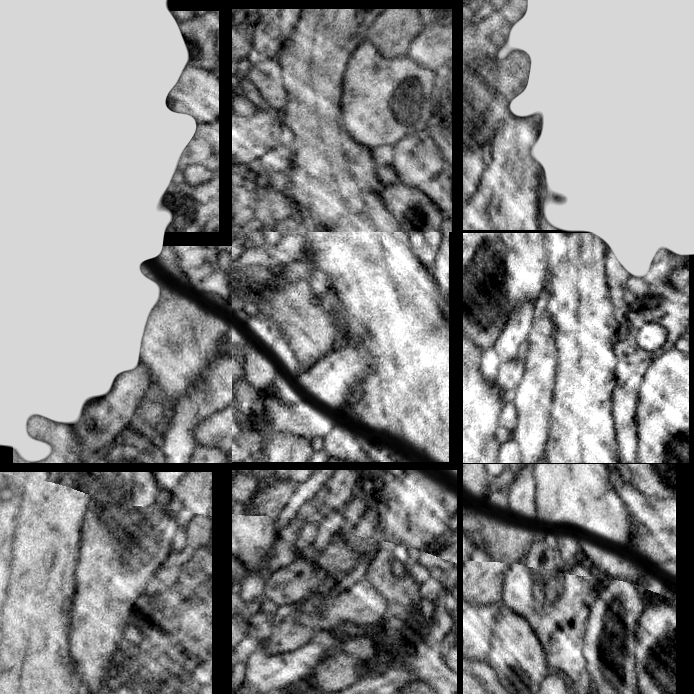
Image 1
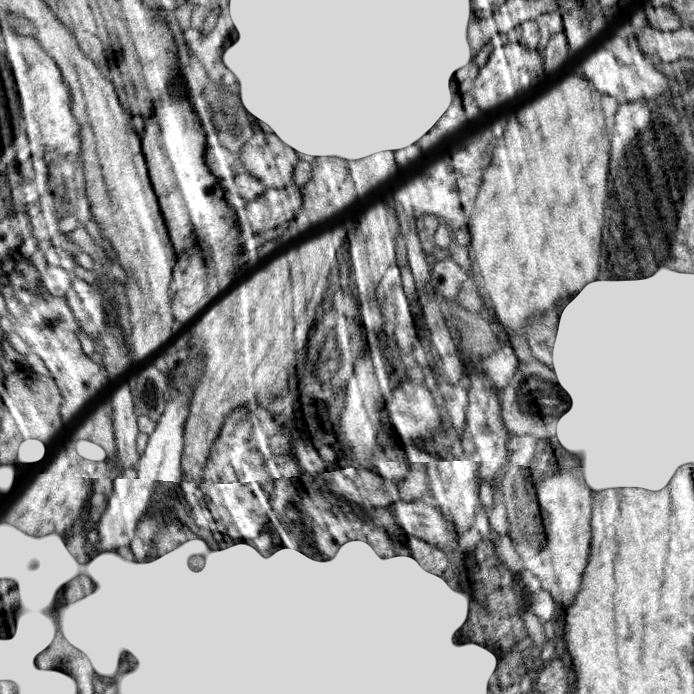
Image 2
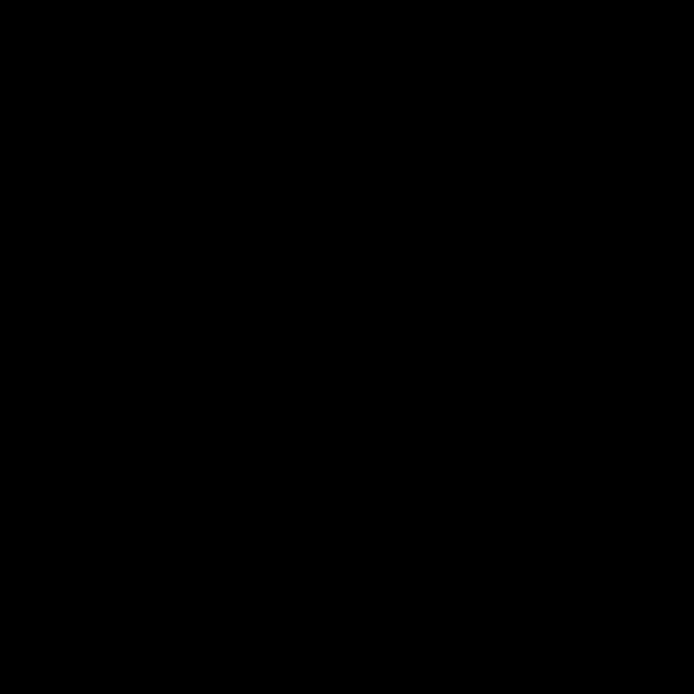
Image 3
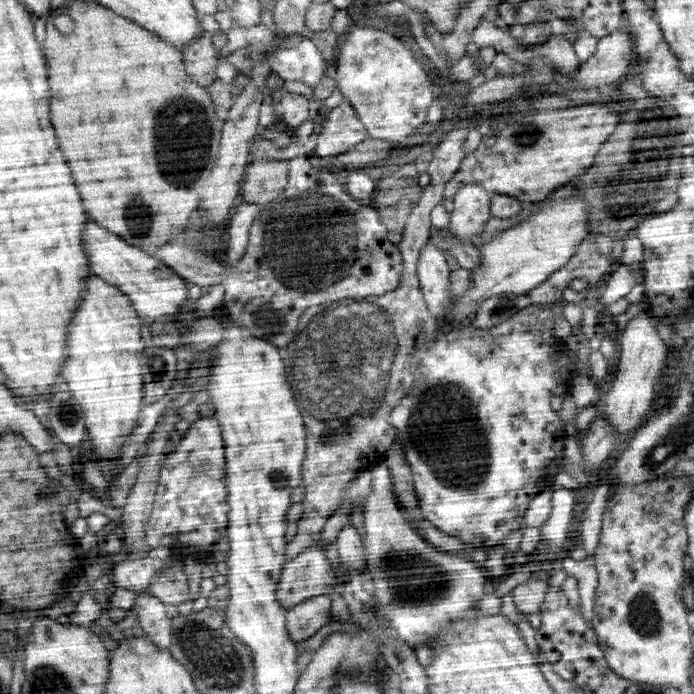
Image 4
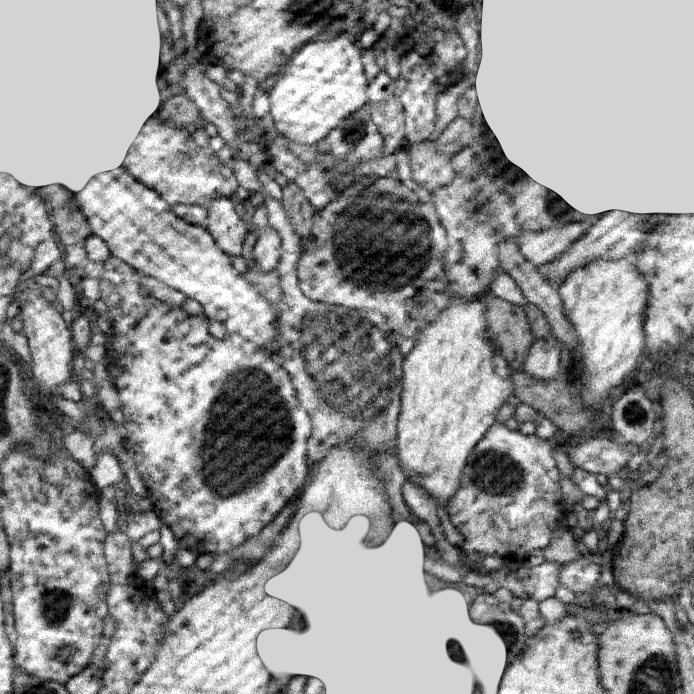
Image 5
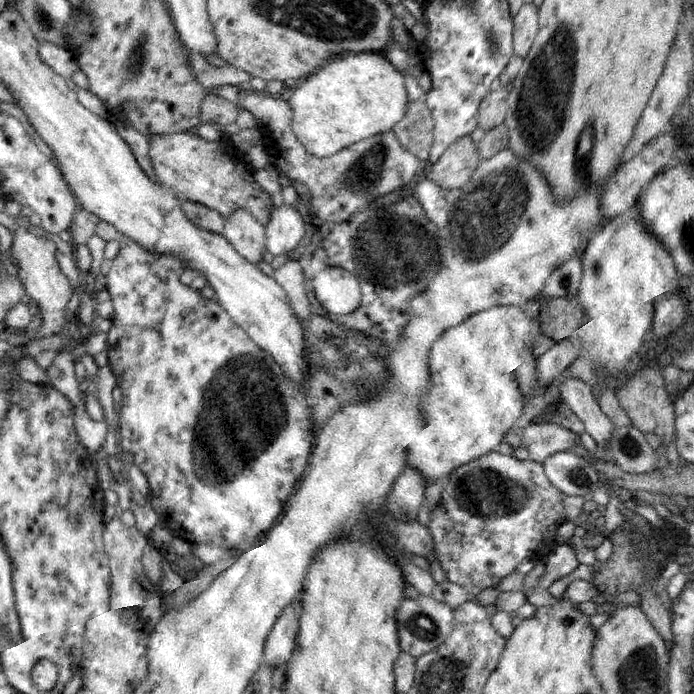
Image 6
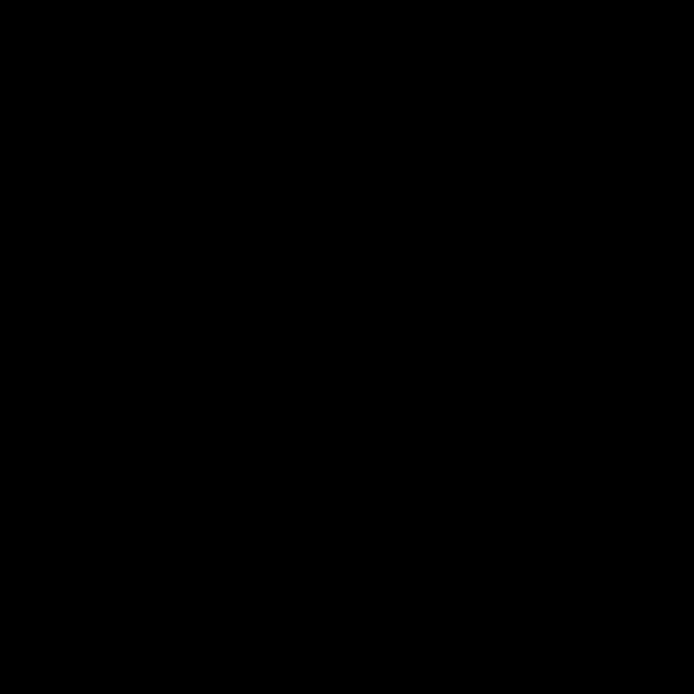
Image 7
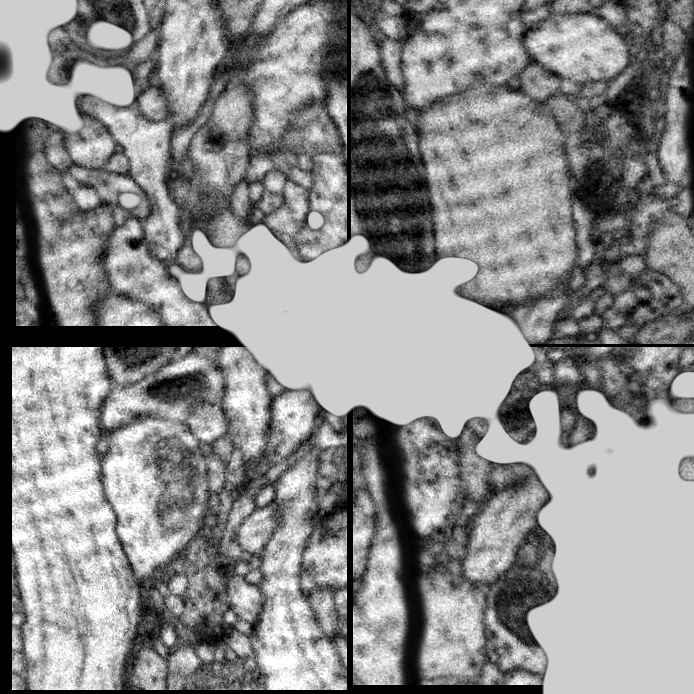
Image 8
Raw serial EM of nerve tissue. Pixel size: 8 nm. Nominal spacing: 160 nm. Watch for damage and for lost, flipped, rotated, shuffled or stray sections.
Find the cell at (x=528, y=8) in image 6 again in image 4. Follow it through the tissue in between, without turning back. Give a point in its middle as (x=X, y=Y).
(x=200, y=59)

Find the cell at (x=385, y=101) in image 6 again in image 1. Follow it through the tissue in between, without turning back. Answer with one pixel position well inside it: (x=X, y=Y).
(x=383, y=100)

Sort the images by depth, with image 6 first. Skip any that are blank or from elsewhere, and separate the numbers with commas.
6, 5, 4, 8, 2, 1

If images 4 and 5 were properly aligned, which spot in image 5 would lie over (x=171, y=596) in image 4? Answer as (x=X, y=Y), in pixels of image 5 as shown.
(x=522, y=596)

